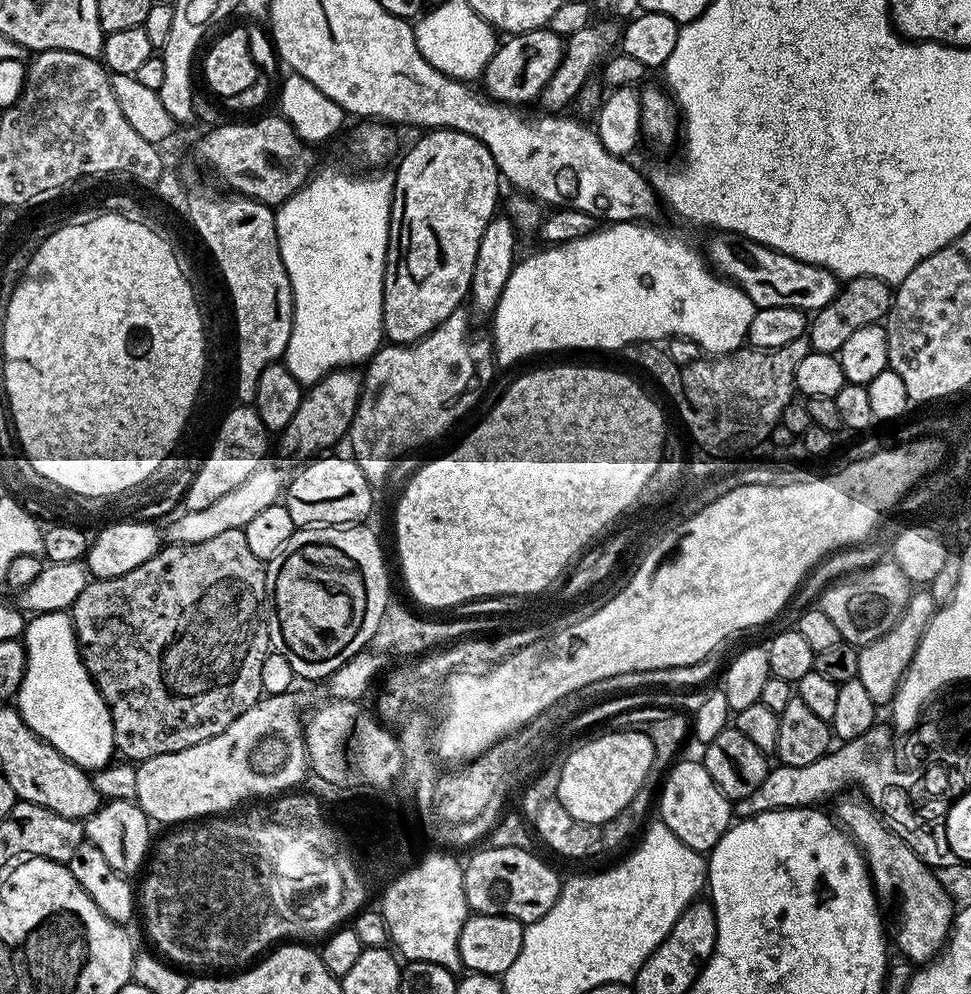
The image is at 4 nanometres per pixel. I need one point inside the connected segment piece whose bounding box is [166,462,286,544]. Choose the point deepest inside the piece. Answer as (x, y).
(265, 487)

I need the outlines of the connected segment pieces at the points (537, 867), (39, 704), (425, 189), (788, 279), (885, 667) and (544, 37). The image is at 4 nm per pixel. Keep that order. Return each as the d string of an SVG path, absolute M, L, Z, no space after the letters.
M485 846L469 858L464 869L464 893L468 907L482 916L501 914L527 926L542 918L560 896L562 876L527 848L494 848Z
M67 611L41 612L33 615L24 625L22 643L26 650L26 666L24 667L24 677L20 682L20 689L16 691L14 697L14 707L16 711L20 713L20 717L26 722L26 726L30 726L30 730L34 730L34 734L39 740L45 740L50 746L54 746L54 750L58 750L67 760L74 762L79 768L85 770L99 770L108 767L109 764L113 763L114 757L117 755L116 743L114 742L114 726L110 718L110 710L106 706L102 694L96 689L92 675L86 670L84 659L80 657L80 644L76 641L76 630L72 626L71 615L69 615Z
M452 128L428 130L421 136L424 137L422 137L421 140L401 158L400 165L397 166L396 172L394 171L394 183L392 186L392 222L388 226L388 262L384 265L384 336L393 344L414 344L417 340L421 340L423 336L429 336L441 322L446 318L450 318L452 312L457 311L457 309L461 307L460 303L462 303L463 300L465 303L472 284L472 270L474 268L474 262L476 261L476 255L478 254L478 242L482 242L482 230L486 230L488 221L491 220L493 216L497 215L498 208L496 208L496 195L500 192L500 184L502 185L502 177L500 173L496 171L496 163L490 154L490 150L486 150L486 146L478 138L474 138L465 132L455 132Z
M712 234L708 240L708 252L706 260L719 275L743 290L750 297L757 308L769 308L770 306L790 306L800 308L806 314L815 314L822 306L826 306L840 293L842 284L838 277L830 270L826 270L817 264L802 262L790 254L782 254L773 248L767 248L764 244L756 244L753 240L743 240L731 234Z
M924 586L917 587L912 593L910 602L906 602L906 610L898 618L898 622L894 622L894 626L886 630L882 638L859 649L856 679L862 682L862 687L870 694L870 698L874 698L876 705L891 705L894 694L918 650L918 642L922 642L922 634L937 607L938 602L933 598L931 591Z
M535 28L529 32L518 32L507 37L499 45L490 62L484 67L482 81L483 91L501 104L526 106L530 100L539 97L544 87L550 82L554 70L558 70L560 59L564 56L564 40L549 28Z

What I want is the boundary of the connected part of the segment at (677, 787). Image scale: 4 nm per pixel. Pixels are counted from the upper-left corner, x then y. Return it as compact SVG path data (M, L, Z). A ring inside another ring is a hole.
M681 759L673 763L667 773L668 781L660 792L659 819L686 846L701 854L711 853L734 820L734 804L714 786L710 774L706 774L703 763Z

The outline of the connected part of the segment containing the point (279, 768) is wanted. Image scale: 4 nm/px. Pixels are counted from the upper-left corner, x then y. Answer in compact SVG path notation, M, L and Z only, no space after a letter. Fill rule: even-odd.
M292 694L282 696L265 695L257 700L254 707L242 713L237 720L230 722L222 734L206 742L198 742L186 750L170 754L158 754L149 760L139 761L136 768L138 786L135 801L140 805L149 821L168 826L180 826L185 822L196 822L201 818L212 818L224 814L235 804L255 801L257 798L272 798L277 794L295 789L310 772L308 754L305 748L302 713L296 709Z

